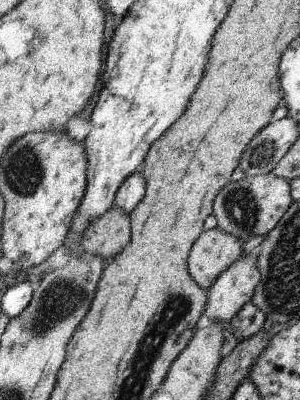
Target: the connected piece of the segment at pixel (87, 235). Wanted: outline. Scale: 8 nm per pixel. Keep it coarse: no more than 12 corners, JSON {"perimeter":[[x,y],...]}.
{"perimeter":[[114,205],[80,236],[85,252],[116,256],[130,240],[130,218]]}

